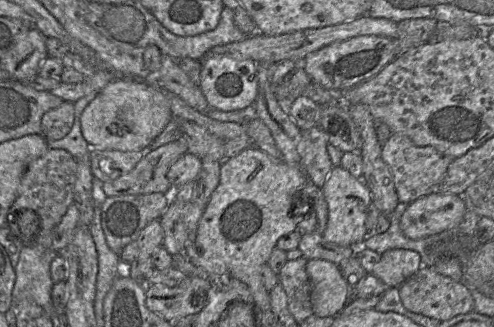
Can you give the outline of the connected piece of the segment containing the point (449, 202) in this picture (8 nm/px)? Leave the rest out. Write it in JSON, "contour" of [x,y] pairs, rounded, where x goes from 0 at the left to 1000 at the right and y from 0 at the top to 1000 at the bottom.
{"contour":[[[870,590],[826,624],[810,700],[824,728],[846,734],[927,694],[943,651],[937,599]]]}

